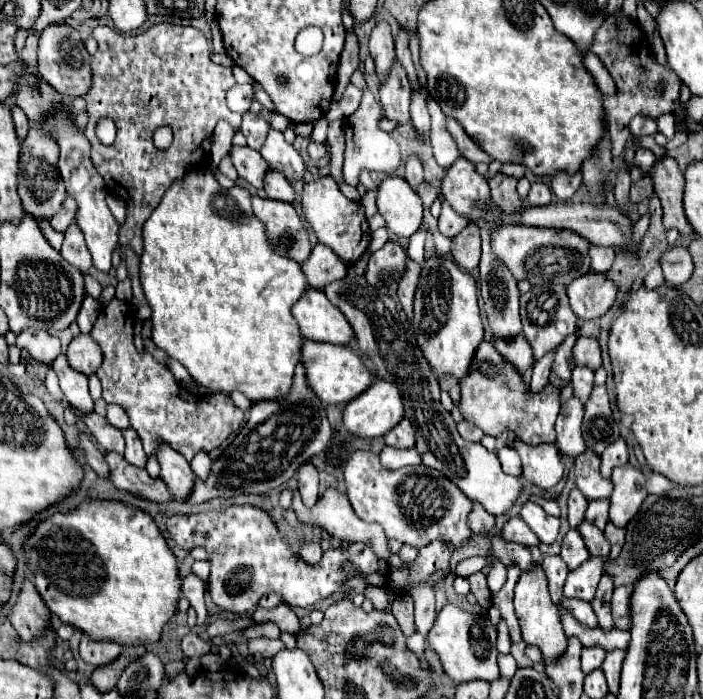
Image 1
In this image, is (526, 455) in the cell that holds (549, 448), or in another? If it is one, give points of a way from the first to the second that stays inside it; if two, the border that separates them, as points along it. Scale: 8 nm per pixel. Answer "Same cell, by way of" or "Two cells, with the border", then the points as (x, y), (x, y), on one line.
Same cell, by way of (525, 451)

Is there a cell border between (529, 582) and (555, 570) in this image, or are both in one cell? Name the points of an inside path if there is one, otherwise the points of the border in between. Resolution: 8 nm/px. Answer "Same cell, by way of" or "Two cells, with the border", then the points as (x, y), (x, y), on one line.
Two cells, with the border (540, 565), (543, 567), (545, 573), (545, 580), (547, 580), (550, 597), (552, 598), (552, 601), (557, 606), (559, 606)

